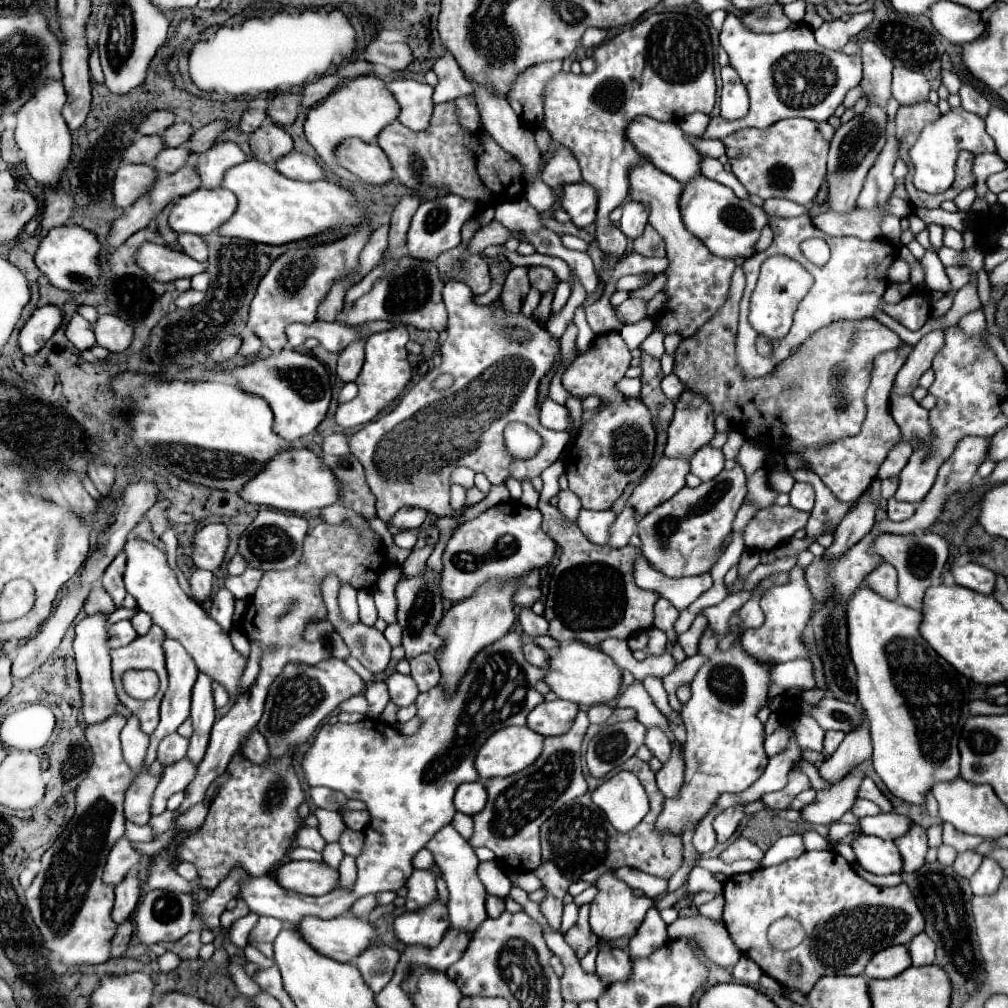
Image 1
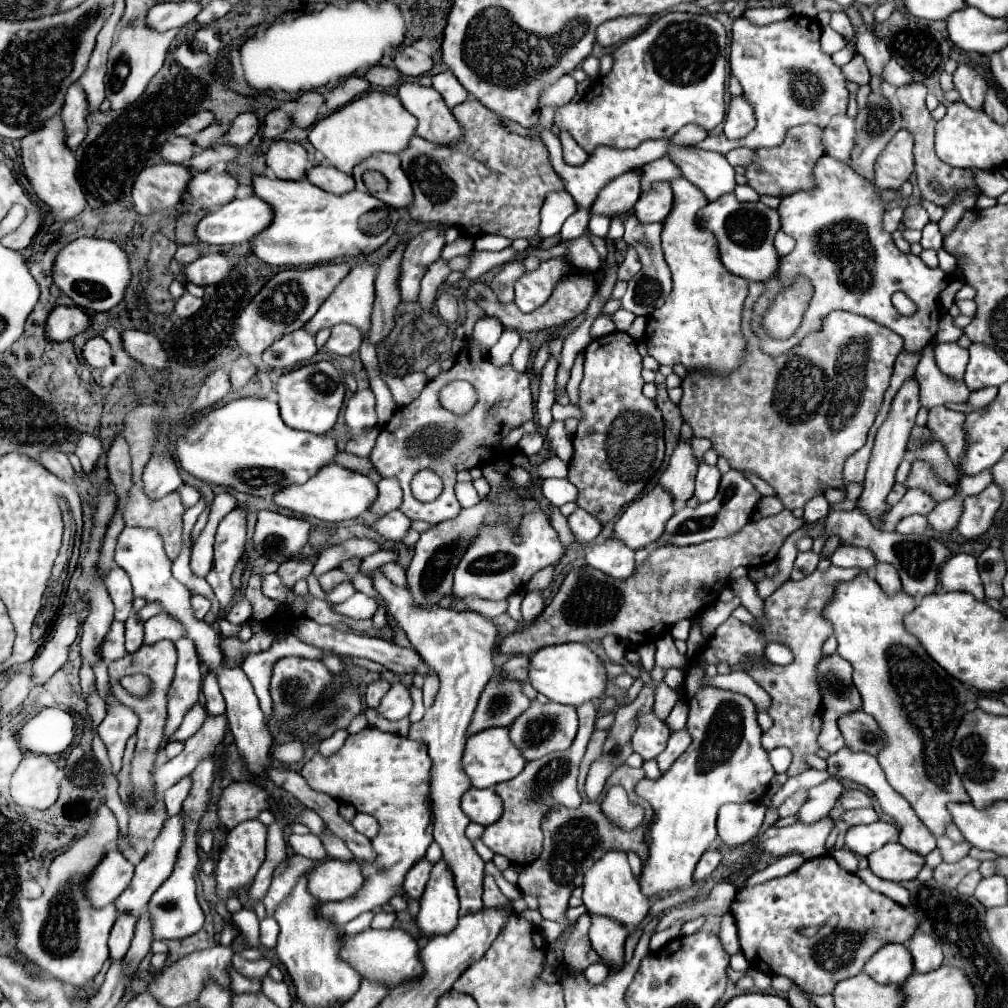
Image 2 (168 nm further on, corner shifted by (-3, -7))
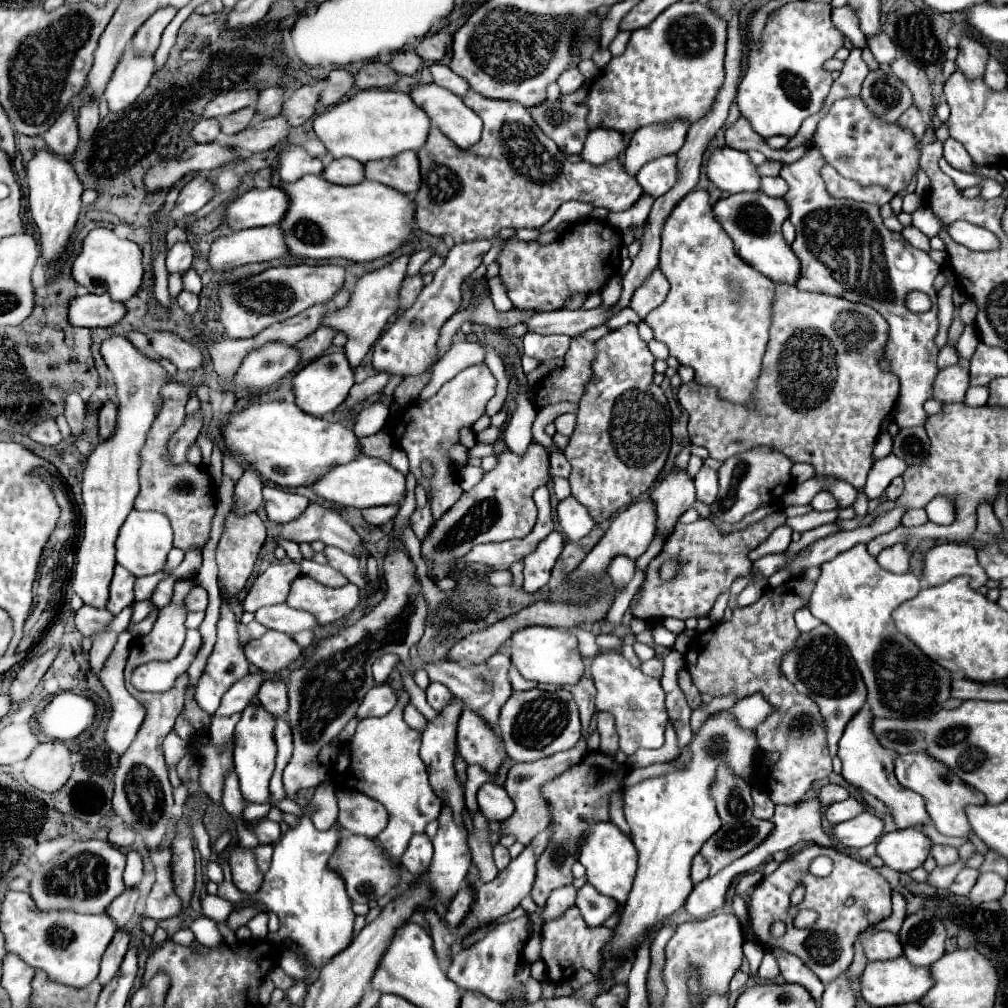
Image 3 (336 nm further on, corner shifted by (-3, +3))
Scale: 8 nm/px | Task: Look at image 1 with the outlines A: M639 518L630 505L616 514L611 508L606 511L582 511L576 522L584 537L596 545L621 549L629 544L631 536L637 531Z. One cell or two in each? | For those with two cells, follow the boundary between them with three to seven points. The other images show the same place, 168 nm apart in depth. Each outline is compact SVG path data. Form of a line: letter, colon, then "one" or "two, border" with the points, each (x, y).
A: two, border (617, 514), (609, 526), (606, 544)

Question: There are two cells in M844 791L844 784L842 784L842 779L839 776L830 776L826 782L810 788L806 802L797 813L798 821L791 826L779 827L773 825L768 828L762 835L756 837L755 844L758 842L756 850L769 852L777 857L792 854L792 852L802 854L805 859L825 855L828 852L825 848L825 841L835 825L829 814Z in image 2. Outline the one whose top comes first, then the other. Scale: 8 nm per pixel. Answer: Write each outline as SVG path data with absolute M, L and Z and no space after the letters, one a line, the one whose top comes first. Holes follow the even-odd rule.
M830 776L826 782L810 788L806 802L797 813L798 820L810 824L825 818L844 791L844 784L839 776Z
M828 815L810 824L798 820L791 826L773 825L756 837L755 844L758 842L756 850L769 852L777 857L792 852L802 854L805 859L823 856L828 852L825 841L835 825L832 819Z

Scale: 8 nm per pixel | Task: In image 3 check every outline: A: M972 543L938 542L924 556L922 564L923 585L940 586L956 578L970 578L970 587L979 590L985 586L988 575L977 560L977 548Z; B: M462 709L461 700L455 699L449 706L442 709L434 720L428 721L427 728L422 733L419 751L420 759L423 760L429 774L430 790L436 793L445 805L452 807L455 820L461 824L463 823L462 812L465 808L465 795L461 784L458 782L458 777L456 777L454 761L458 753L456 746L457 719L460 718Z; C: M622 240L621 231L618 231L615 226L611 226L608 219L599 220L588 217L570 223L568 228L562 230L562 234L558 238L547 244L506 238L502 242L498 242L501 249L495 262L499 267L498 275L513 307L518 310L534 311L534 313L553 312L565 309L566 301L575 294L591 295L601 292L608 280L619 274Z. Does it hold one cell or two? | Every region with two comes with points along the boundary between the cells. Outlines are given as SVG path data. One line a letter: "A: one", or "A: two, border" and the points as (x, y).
A: one
B: one
C: one

